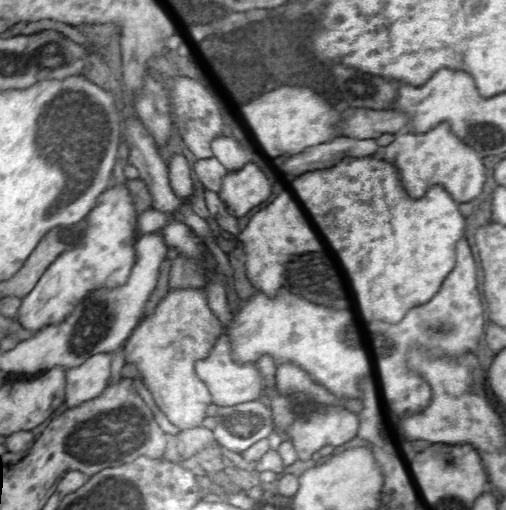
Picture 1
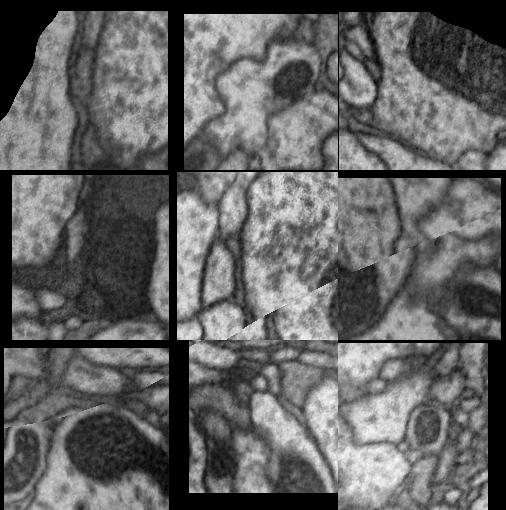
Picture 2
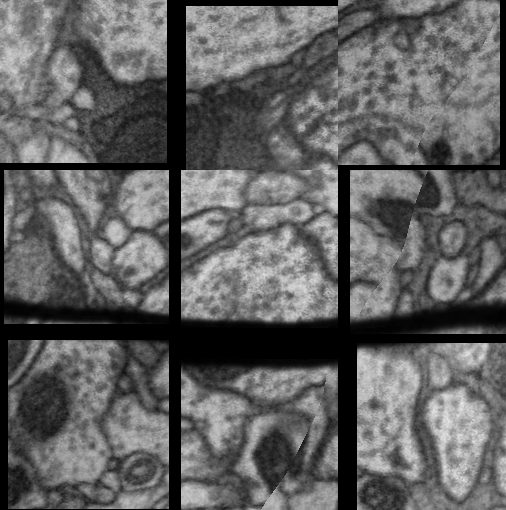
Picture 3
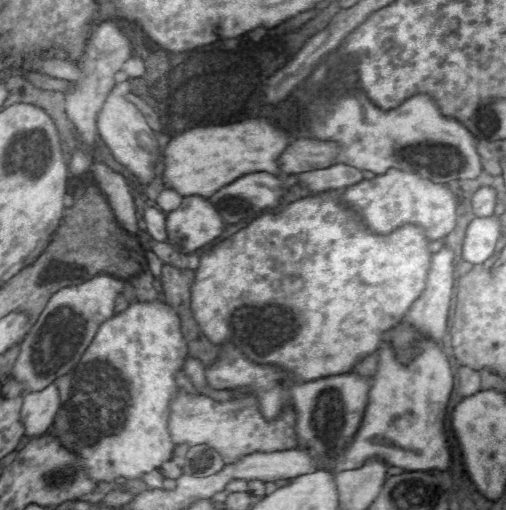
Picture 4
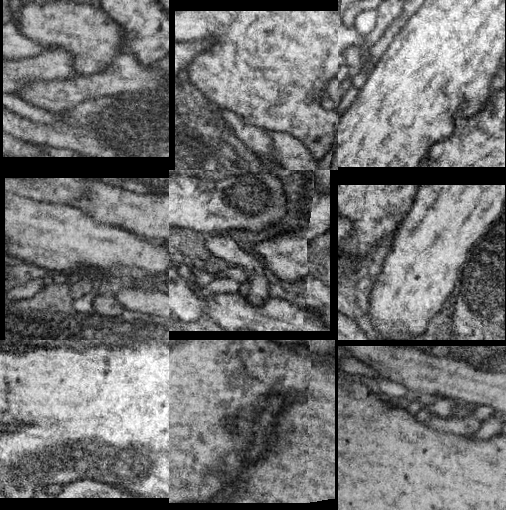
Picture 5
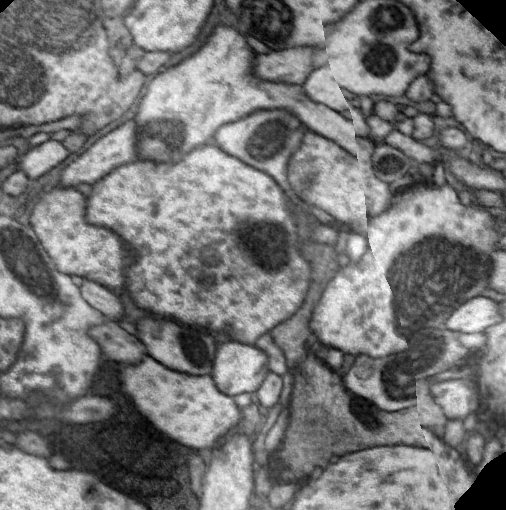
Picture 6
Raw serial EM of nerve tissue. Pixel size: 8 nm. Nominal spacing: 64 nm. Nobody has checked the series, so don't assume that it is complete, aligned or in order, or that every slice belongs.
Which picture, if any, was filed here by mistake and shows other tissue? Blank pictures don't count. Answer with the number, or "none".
5

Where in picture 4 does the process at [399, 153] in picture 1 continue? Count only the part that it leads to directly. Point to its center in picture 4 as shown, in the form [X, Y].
[385, 203]

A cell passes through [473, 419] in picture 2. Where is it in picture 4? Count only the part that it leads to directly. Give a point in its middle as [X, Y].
[237, 502]

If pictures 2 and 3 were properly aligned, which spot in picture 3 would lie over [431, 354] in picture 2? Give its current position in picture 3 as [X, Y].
[211, 459]

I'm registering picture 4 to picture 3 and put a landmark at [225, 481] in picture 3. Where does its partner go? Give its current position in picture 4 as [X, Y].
[279, 451]

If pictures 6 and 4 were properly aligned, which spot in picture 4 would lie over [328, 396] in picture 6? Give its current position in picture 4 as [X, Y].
[108, 263]

